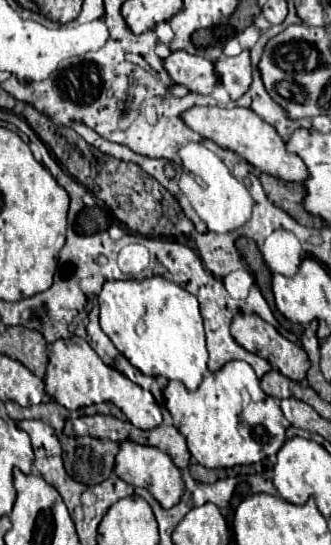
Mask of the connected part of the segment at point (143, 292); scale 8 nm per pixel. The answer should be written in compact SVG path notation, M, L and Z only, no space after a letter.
M152 276L144 280L118 280L106 282L100 296L100 326L104 334L112 340L116 350L128 358L128 362L138 368L146 376L162 376L168 380L180 380L188 390L196 390L204 378L208 352L206 352L206 336L202 326L202 316L198 310L198 300L180 288L178 284Z

